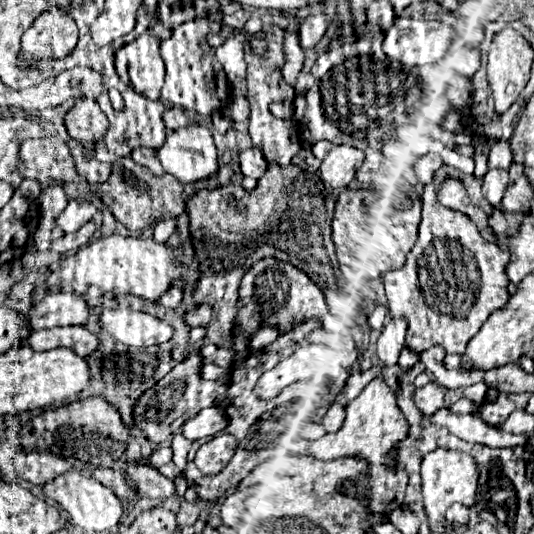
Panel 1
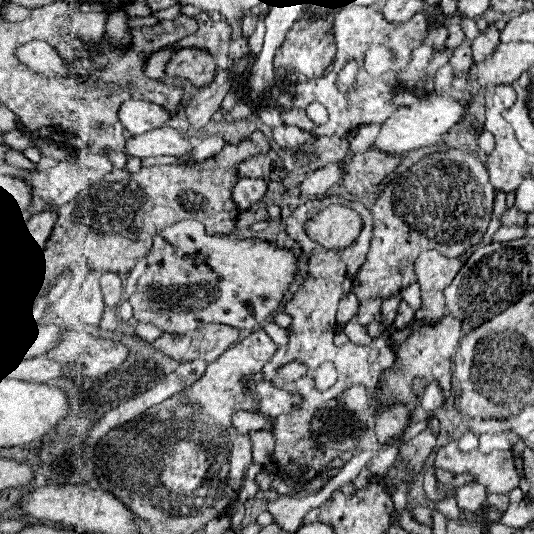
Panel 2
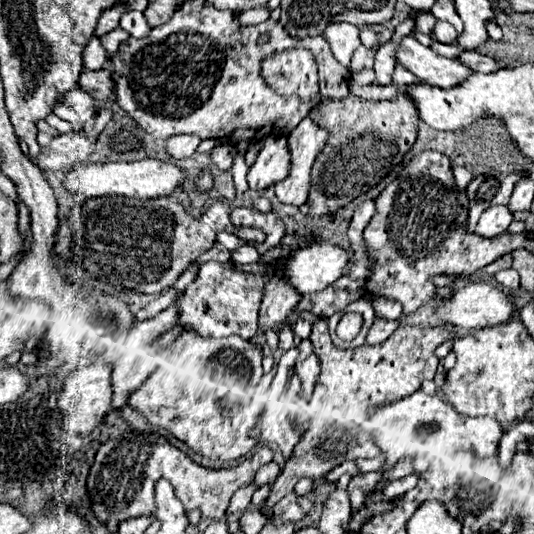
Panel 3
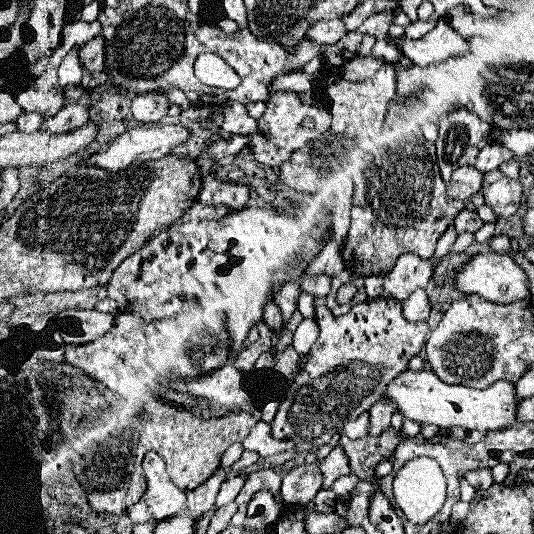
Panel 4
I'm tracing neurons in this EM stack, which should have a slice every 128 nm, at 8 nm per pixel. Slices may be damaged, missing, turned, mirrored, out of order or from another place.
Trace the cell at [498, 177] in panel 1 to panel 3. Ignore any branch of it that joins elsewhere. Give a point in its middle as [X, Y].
[498, 219]

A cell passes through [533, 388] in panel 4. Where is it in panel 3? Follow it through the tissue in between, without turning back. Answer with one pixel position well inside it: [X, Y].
[523, 431]

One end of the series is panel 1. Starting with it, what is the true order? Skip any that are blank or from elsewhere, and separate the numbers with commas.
1, 2, 4, 3

